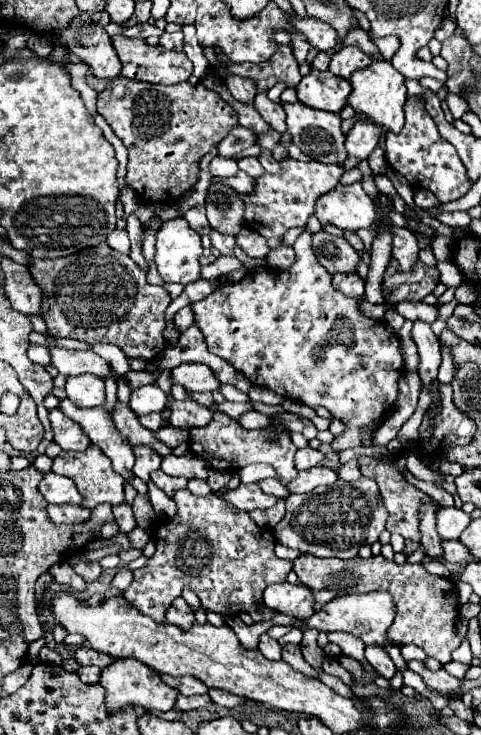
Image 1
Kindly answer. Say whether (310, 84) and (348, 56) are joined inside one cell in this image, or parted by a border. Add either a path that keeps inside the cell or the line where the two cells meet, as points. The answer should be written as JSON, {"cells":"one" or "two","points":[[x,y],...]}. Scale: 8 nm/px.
{"cells":"two","points":[[328,70],[331,73],[333,73],[333,75],[337,75],[337,77],[342,77],[343,79],[349,80]]}

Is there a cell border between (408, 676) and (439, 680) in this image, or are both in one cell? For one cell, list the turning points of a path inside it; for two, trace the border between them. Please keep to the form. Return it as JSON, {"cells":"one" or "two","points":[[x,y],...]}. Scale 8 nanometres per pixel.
{"cells":"two","points":[[408,668],[411,669],[411,671],[415,671],[415,673],[419,673],[419,675],[423,677],[425,685],[427,685],[427,687],[430,690]]}

